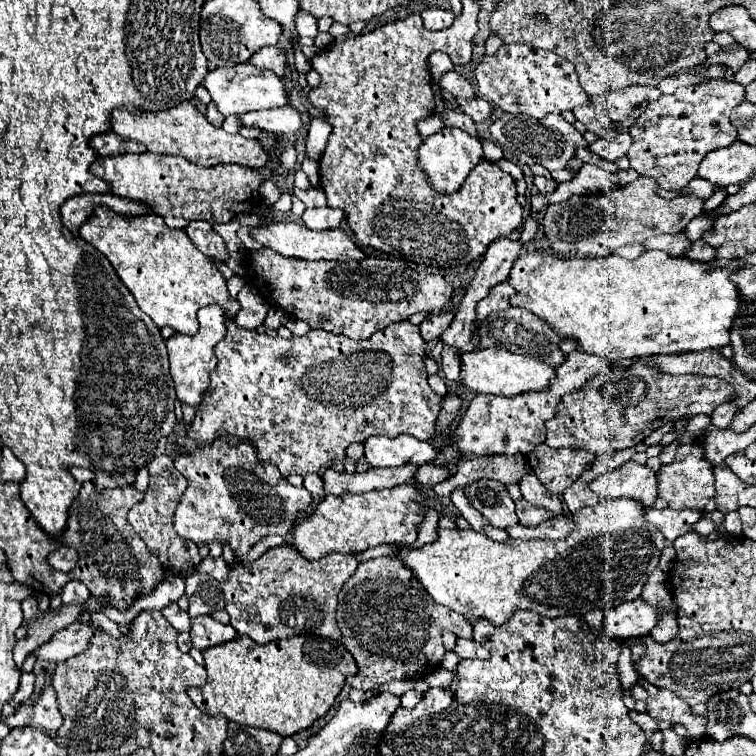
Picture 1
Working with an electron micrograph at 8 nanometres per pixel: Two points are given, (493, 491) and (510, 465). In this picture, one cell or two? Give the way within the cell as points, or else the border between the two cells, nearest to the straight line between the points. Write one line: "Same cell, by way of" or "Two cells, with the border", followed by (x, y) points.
Two cells, with the border (464, 489), (467, 486), (469, 486), (469, 484), (472, 484), (474, 481), (483, 478), (498, 480), (499, 482), (502, 482), (506, 485)

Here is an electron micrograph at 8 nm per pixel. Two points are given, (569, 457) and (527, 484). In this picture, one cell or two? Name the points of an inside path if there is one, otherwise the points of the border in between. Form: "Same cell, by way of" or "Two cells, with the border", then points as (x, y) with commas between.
Two cells, with the border (531, 472), (539, 478), (547, 490), (561, 497)

